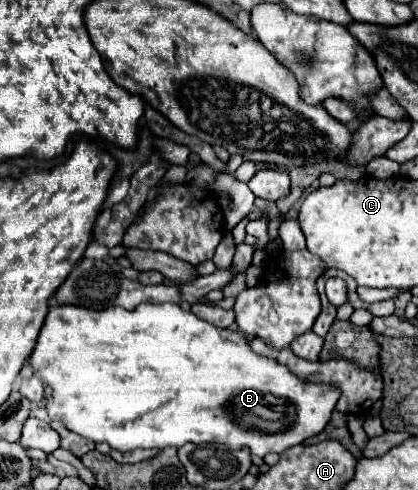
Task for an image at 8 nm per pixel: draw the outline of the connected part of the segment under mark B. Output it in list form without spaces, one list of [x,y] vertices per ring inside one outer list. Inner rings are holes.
[[[51,303],[49,305],[49,313],[45,317],[45,323],[41,327],[37,345],[33,349],[33,353],[27,359],[27,365],[33,369],[33,375],[37,379],[41,379],[43,387],[45,387],[45,399],[47,399],[47,413],[51,419],[61,421],[69,431],[95,441],[95,443],[107,443],[111,445],[111,449],[117,451],[133,451],[137,447],[143,449],[165,449],[165,447],[181,447],[187,441],[203,445],[203,443],[223,443],[231,449],[241,449],[241,447],[249,447],[253,455],[265,457],[267,453],[283,453],[285,449],[299,445],[303,439],[317,435],[321,429],[325,429],[335,403],[339,399],[339,391],[333,387],[325,387],[325,385],[307,385],[303,381],[299,381],[293,373],[287,371],[287,367],[275,363],[273,359],[261,357],[257,353],[253,353],[247,345],[247,339],[241,333],[229,331],[229,329],[217,329],[211,323],[195,317],[191,311],[183,309],[181,305],[173,305],[173,303],[165,303],[165,305],[153,305],[153,303],[143,303],[133,311],[121,309],[121,307],[107,307],[101,311],[95,309],[87,309],[87,307],[77,307],[77,305],[59,305],[59,303]],[[265,413],[271,413],[271,417],[275,419],[263,419]]]

